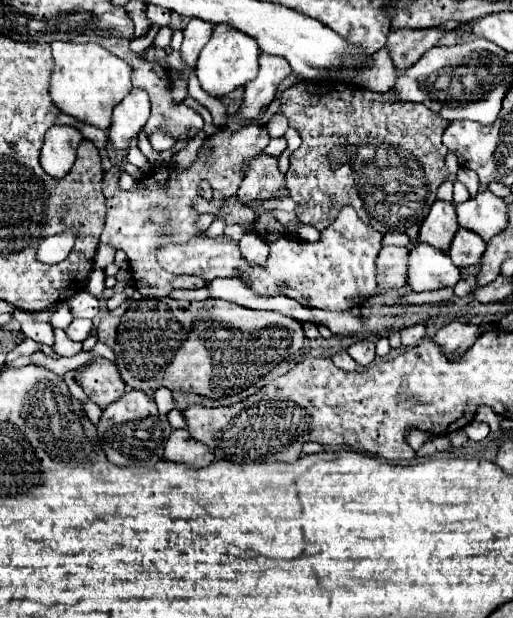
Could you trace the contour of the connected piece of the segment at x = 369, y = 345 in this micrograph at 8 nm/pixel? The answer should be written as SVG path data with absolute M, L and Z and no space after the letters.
M358 340L348 348L348 354L360 364L360 366L368 366L370 362L374 362L376 352L374 352L376 342L374 340Z

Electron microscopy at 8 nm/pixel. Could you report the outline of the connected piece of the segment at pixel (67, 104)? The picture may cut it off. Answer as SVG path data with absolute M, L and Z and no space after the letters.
M52 42L52 62L54 68L50 76L50 98L60 108L60 112L70 114L102 130L108 128L112 108L132 88L132 68L124 60L94 42Z

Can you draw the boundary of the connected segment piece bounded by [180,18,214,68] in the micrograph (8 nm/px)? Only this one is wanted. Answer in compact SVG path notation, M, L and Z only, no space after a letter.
M190 18L186 30L184 30L184 42L182 42L182 60L194 68L200 50L204 48L204 44L210 40L212 34L212 24L208 24L206 20L200 18Z

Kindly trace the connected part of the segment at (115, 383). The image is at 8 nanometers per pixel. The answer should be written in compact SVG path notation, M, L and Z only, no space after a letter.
M94 358L74 370L74 380L100 408L106 408L126 392L126 384L120 378L116 364L106 358Z

